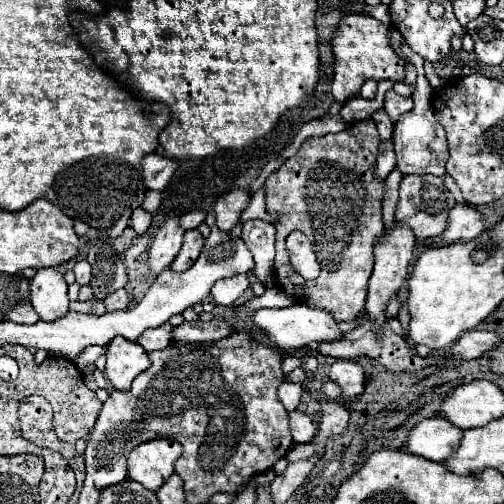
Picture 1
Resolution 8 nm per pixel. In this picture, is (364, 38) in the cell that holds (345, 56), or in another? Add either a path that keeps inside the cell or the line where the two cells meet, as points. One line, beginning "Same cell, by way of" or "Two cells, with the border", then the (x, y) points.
Same cell, by way of (361, 48)

